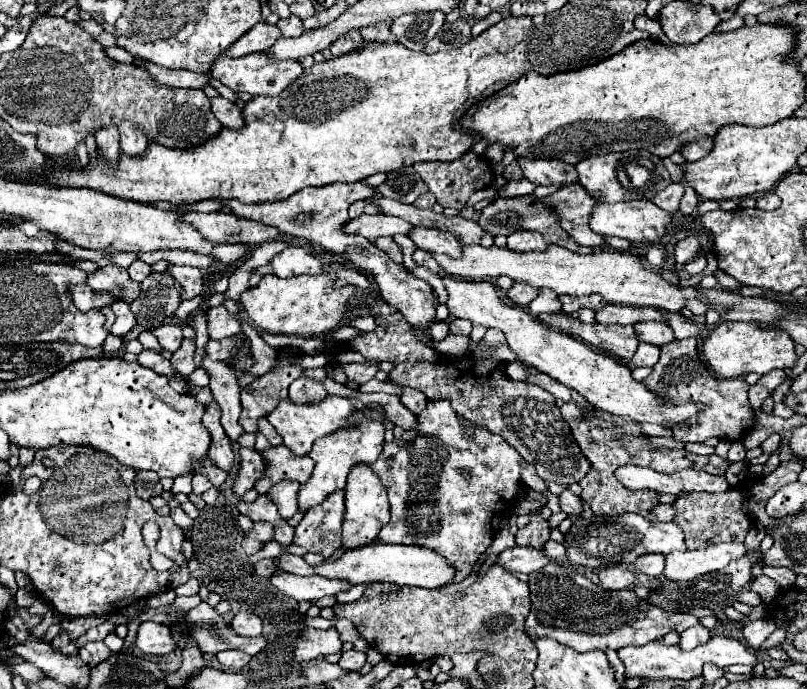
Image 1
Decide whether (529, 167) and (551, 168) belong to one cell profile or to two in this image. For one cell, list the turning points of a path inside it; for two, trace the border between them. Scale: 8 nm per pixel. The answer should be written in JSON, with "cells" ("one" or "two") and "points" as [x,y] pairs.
{"cells":"one","points":[[540,167]]}

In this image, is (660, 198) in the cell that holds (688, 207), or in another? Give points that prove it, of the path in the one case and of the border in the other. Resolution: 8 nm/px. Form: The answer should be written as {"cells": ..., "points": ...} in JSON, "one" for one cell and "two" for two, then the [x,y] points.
{"cells":"two","points":[[678,212],[683,195],[686,191],[684,183]]}

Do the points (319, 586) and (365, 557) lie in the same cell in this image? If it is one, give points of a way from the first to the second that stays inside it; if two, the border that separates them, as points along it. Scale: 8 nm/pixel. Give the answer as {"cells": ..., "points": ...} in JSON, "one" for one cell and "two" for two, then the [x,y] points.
{"cells":"two","points":[[314,574],[316,574],[316,576],[328,577],[328,580],[347,580],[352,585]]}

